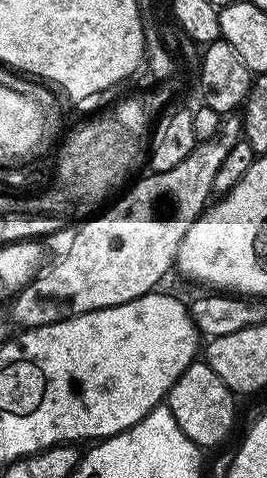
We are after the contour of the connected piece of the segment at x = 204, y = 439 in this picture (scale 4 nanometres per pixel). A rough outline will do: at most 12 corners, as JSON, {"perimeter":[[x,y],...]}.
{"perimeter":[[204,361],[169,390],[179,429],[202,449],[229,435],[234,392]]}

